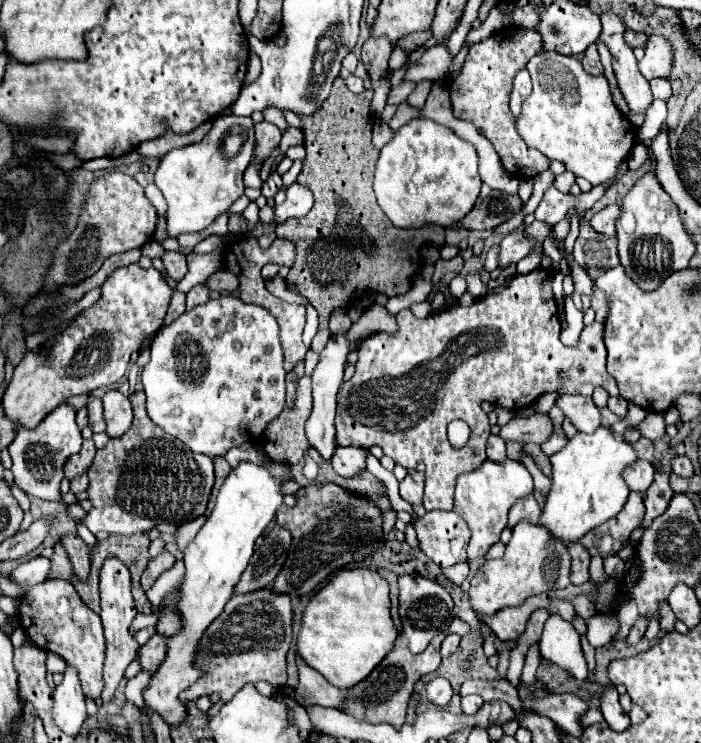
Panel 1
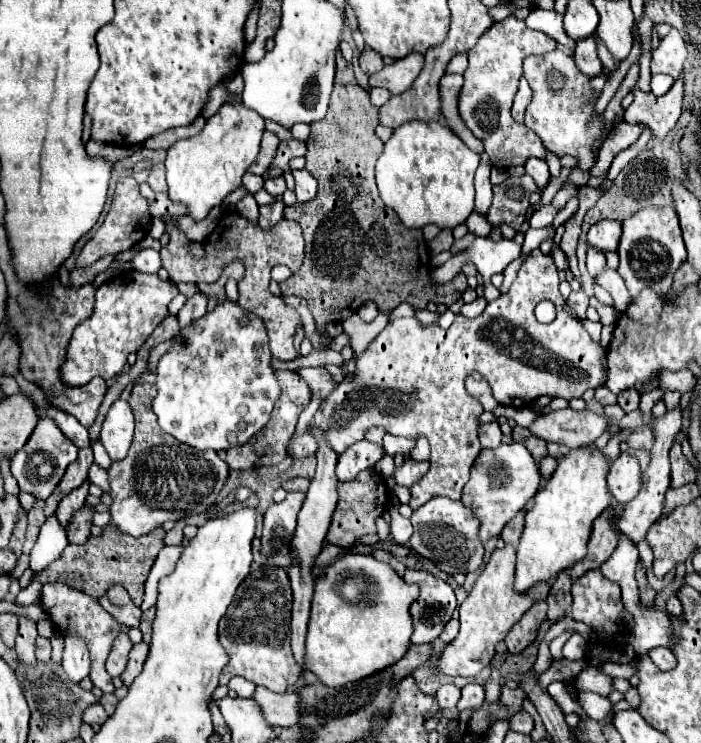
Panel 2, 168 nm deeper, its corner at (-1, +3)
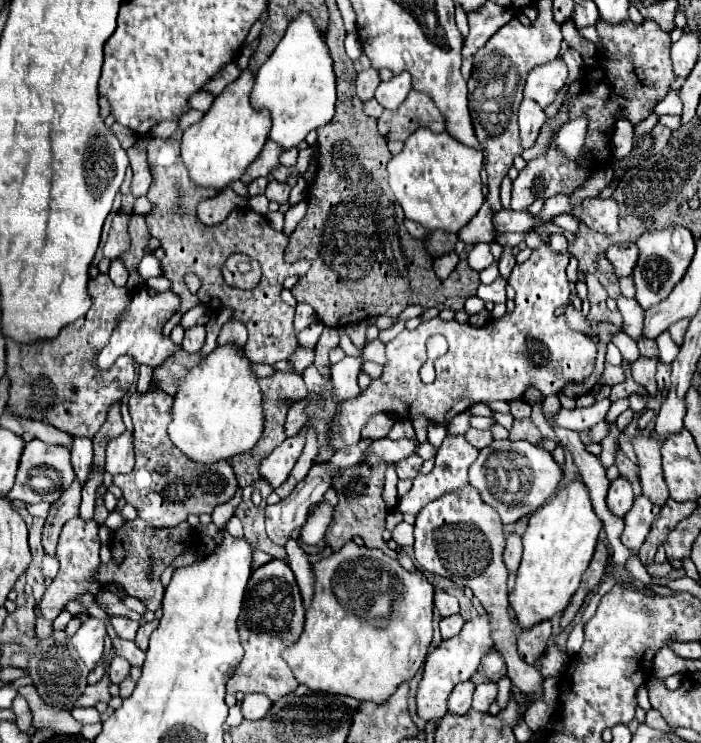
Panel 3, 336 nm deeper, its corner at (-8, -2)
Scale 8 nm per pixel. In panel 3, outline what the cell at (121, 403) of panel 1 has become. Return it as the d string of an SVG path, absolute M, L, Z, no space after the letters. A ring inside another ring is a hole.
M125 430L119 438L107 444L105 470L115 474L127 474L133 470L133 432Z

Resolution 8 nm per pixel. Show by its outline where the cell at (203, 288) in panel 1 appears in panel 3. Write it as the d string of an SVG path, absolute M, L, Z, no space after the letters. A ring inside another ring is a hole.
M191 326L185 330L185 338L183 338L183 348L187 352L197 352L205 342L205 326Z

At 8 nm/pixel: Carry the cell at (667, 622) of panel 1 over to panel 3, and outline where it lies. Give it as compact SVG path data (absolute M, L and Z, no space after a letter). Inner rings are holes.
M654 561L646 566L646 569L652 577L664 578L669 575L673 567L669 562L657 563Z

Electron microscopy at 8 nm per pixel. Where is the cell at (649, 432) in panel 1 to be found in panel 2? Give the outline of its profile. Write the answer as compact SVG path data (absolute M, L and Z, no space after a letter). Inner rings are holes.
M624 429L624 433L618 433L618 435L615 435L601 450L609 462L613 462L619 457L618 455L621 452L620 443L626 441L626 439L630 437L630 433L632 433L630 429Z

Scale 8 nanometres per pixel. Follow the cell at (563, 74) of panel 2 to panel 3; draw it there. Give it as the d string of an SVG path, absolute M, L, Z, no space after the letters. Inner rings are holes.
M557 58L555 62L535 66L527 76L525 96L533 98L545 110L555 102L559 90L565 86L565 80L567 80L567 64L561 58Z

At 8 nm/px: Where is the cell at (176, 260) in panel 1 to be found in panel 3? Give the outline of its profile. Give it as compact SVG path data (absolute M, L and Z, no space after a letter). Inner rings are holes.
M153 138L147 148L147 162L153 174L151 188L147 192L147 198L157 204L153 212L147 214L147 226L151 236L161 240L161 246L165 250L163 264L163 276L167 276L173 286L171 290L181 296L181 312L187 312L189 308L197 304L205 304L211 310L231 306L233 318L241 320L249 330L249 340L245 344L245 352L251 358L251 362L259 364L275 364L279 360L289 360L295 350L299 350L299 342L293 332L293 316L295 308L281 302L279 294L283 290L283 280L287 276L305 275L311 262L307 258L301 258L297 262L285 260L285 248L287 248L287 236L283 232L277 232L269 226L267 218L253 212L251 208L233 210L221 224L205 226L197 220L195 208L201 200L211 198L211 190L201 190L189 180L189 172L183 166L179 158L179 142L173 138L161 140ZM231 252L243 252L255 258L261 264L263 276L261 282L253 290L237 290L225 284L221 276L221 268L225 260L231 256ZM185 274L195 274L203 278L203 286L197 294L191 294L185 284Z

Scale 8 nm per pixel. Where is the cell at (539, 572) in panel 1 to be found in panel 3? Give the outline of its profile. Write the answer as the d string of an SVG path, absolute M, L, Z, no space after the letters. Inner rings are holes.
M487 612L469 620L455 638L443 640L425 660L423 678L421 678L419 690L417 690L417 714L425 720L443 718L447 714L447 698L449 698L451 690L457 684L469 680L477 672L481 658L487 652L491 652L493 646L495 644L491 638L491 616Z

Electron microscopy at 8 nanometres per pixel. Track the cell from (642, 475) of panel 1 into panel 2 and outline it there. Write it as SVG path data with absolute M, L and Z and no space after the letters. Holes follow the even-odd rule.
M622 453L608 469L608 491L616 503L624 505L638 495L640 489L640 465L634 457Z

